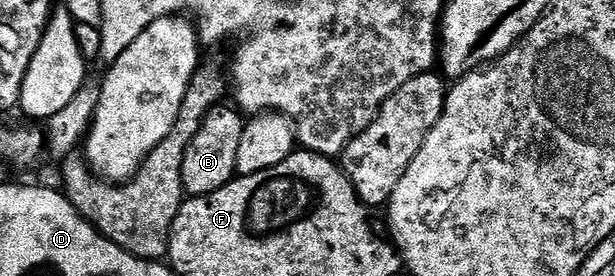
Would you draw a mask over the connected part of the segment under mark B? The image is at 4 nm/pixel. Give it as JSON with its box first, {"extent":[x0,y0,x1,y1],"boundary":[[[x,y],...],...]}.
{"extent":[182,108,246,197],"boundary":[[[235,108],[211,109],[198,127],[198,135],[190,139],[182,159],[182,183],[188,197],[201,197],[218,191],[237,176],[238,147],[242,144],[242,131],[246,121]]]}

